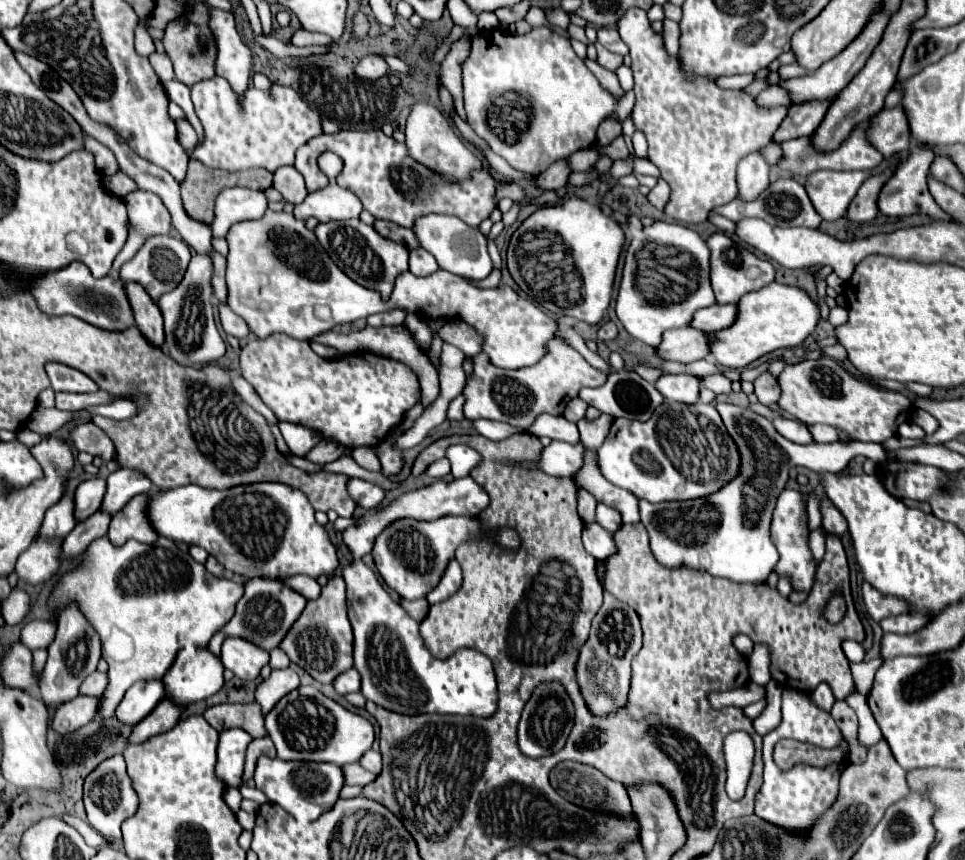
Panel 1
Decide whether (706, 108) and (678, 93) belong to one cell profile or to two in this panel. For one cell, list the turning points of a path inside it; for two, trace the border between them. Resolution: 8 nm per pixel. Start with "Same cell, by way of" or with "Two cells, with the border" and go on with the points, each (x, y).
Same cell, by way of (693, 98)

